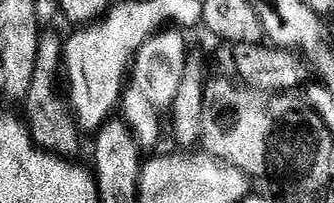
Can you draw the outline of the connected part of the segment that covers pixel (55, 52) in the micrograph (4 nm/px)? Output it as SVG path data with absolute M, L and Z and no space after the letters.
M44 31L39 37L37 70L34 71L33 82L25 101L25 107L27 107L25 123L31 129L31 136L38 148L52 152L54 156L75 158L78 157L81 129L68 97L62 91L59 93L59 80L61 84L61 77L64 75L64 41L64 37L59 37L55 32Z

